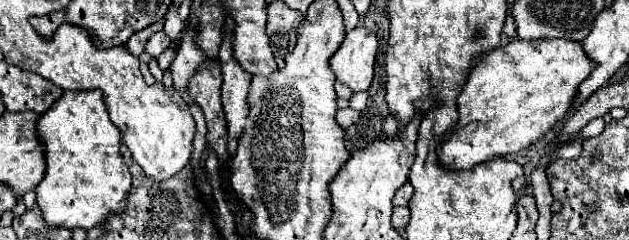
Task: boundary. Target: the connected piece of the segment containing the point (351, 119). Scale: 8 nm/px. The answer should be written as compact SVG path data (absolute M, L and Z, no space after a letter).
M344 108L344 110L338 110L338 112L336 112L336 122L338 122L342 128L352 126L358 118L360 118L360 112L356 112L356 110L352 110L352 108Z

